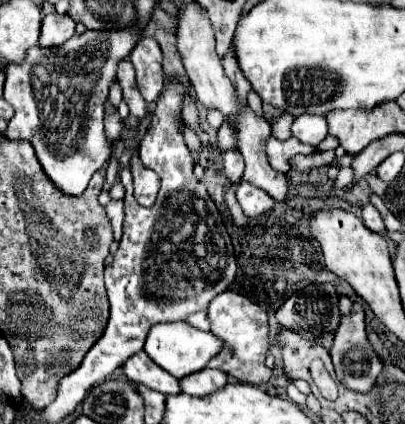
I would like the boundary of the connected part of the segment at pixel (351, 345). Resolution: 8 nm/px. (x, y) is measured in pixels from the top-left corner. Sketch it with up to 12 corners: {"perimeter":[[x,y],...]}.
{"perimeter":[[359,303],[331,347],[341,385],[365,393],[383,363],[365,335]]}

